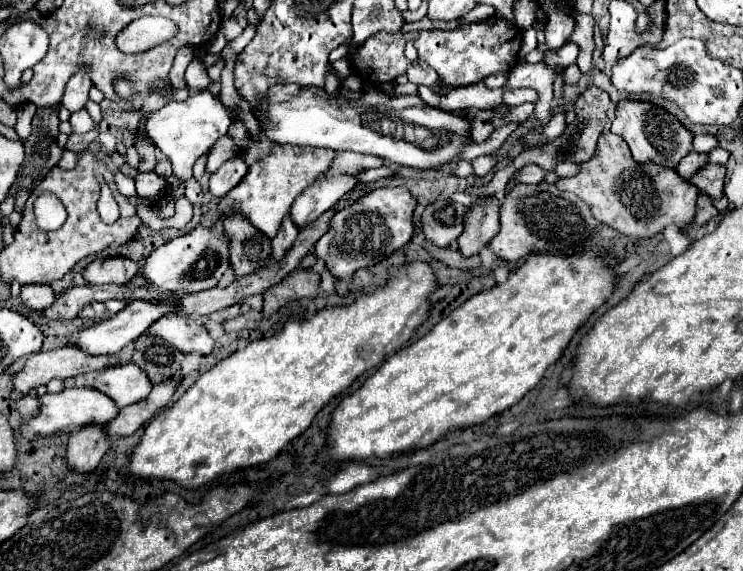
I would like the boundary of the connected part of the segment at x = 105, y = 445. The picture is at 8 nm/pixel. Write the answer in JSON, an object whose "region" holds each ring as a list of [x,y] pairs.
{"region":[[[91,424],[71,434],[67,444],[69,468],[77,472],[89,472],[97,468],[103,454],[109,450],[109,434],[103,426]]]}

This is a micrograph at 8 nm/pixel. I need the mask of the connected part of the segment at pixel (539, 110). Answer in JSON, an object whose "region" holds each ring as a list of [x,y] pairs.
{"region":[[[517,64],[507,80],[509,88],[533,88],[539,90],[539,100],[535,104],[535,118],[541,124],[549,122],[549,110],[553,100],[555,72],[545,64]]]}

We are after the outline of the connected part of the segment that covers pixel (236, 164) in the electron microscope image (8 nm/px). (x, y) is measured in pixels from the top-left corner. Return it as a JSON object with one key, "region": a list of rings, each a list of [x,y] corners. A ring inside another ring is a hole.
{"region":[[[239,152],[231,160],[227,160],[215,174],[211,174],[209,190],[213,196],[225,196],[229,190],[233,190],[247,174],[249,166],[243,162],[243,154]]]}

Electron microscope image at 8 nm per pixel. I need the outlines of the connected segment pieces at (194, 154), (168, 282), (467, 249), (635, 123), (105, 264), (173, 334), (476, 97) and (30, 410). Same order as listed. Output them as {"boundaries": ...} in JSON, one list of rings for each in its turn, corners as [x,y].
{"boundaries":[[[[209,90],[191,94],[185,102],[169,102],[161,110],[153,112],[149,120],[145,122],[145,136],[141,132],[133,132],[133,146],[137,146],[141,140],[151,140],[173,164],[173,174],[179,180],[191,178],[191,168],[195,160],[205,154],[221,136],[227,134],[229,126],[237,120],[237,108],[227,108],[219,100],[219,96],[213,96]]],[[[197,226],[195,230],[177,236],[157,248],[149,258],[141,274],[157,286],[161,292],[173,292],[173,294],[193,294],[201,290],[215,288],[225,270],[231,266],[229,262],[229,238],[225,232],[217,232],[215,228]]],[[[495,196],[477,198],[465,214],[463,234],[457,238],[463,256],[475,256],[499,232],[499,200]]],[[[621,100],[615,110],[615,120],[611,124],[611,132],[623,136],[629,144],[635,162],[657,162],[663,166],[675,168],[679,160],[693,148],[691,140],[693,134],[667,110],[655,106],[653,102],[639,102],[639,100]]],[[[107,258],[107,260],[93,260],[85,266],[83,278],[87,284],[127,284],[139,272],[137,262],[129,258]]],[[[185,316],[161,318],[159,322],[155,322],[155,326],[151,326],[149,332],[167,338],[167,342],[175,344],[183,352],[211,354],[213,350],[213,338],[207,334],[207,330]]],[[[483,82],[471,84],[471,86],[461,86],[461,88],[447,88],[445,96],[437,96],[433,88],[419,86],[419,98],[427,106],[435,106],[447,112],[453,110],[489,110],[497,104],[503,104],[501,100],[503,88],[491,90]]],[[[39,390],[39,394],[35,398],[33,396],[21,396],[21,398],[15,400],[15,406],[17,406],[17,410],[19,410],[19,414],[23,418],[31,418],[31,416],[35,416],[39,412],[39,400],[37,400],[39,396],[41,396],[41,390]]]]}

